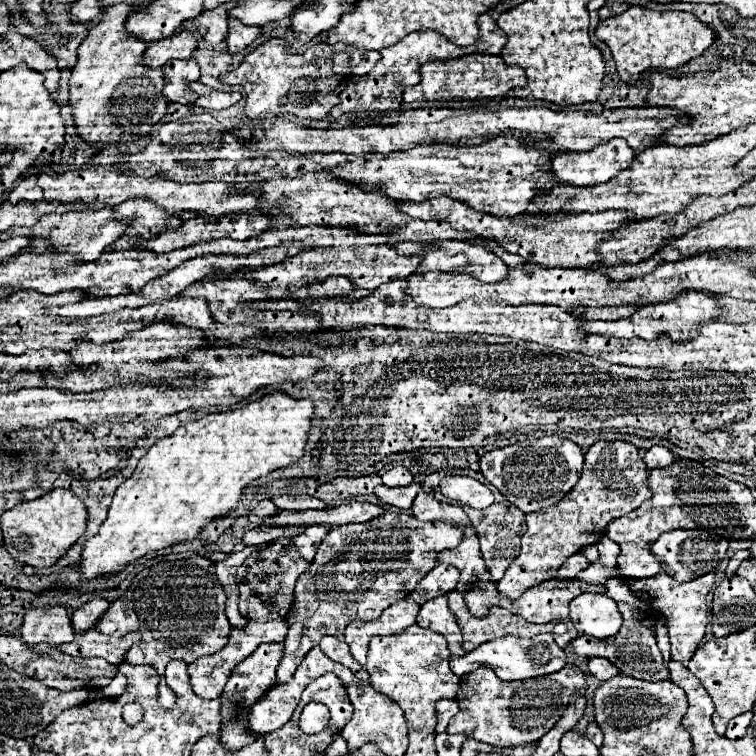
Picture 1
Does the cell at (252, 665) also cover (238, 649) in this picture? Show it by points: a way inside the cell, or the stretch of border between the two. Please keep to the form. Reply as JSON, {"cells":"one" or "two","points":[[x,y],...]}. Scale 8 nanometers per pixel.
{"cells":"two","points":[[220,699],[231,672],[247,656],[255,652],[261,644],[284,641]]}

